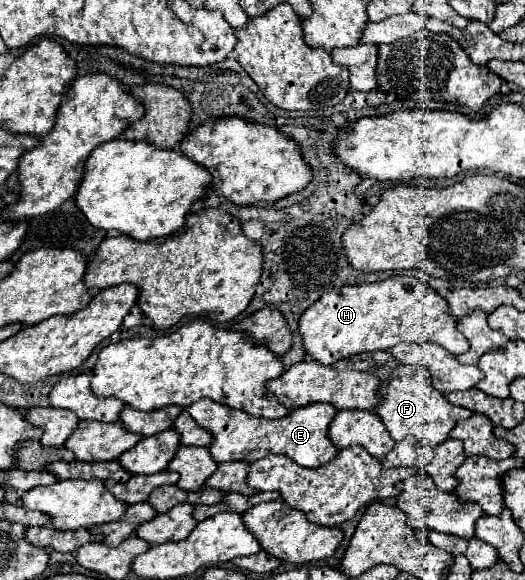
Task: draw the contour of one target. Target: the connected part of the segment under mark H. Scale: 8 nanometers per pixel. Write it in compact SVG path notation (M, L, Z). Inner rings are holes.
M392 276L382 282L374 284L360 284L360 286L342 286L340 290L332 290L318 298L298 320L298 330L302 334L302 344L306 354L320 362L320 364L334 364L342 358L350 358L362 352L374 350L390 350L398 342L434 342L448 350L450 354L458 356L468 350L466 338L458 332L456 320L448 314L448 302L430 290L426 284L418 282L412 276Z

